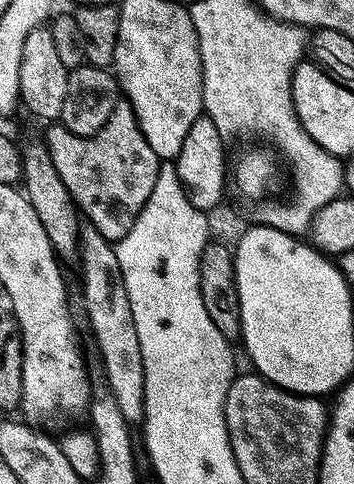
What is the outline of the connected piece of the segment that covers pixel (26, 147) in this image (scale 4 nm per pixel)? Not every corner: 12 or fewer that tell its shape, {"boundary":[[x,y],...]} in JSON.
{"boundary":[[41,137],[21,181],[55,255],[79,257],[80,211]]}

